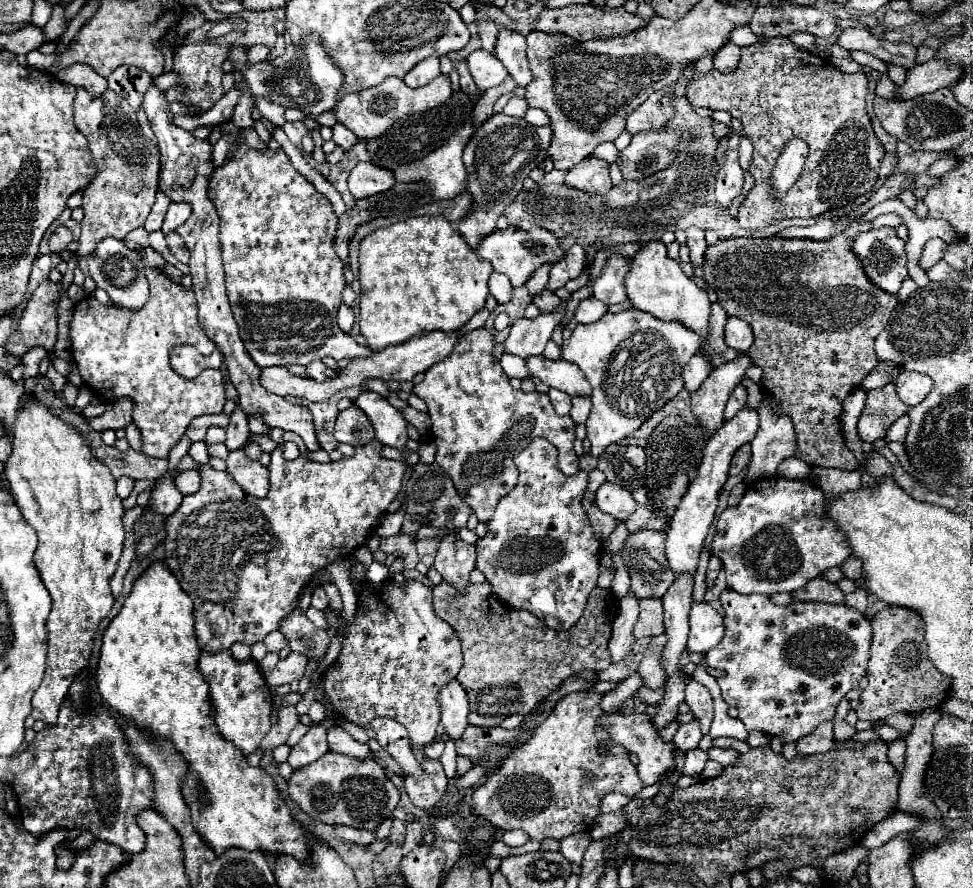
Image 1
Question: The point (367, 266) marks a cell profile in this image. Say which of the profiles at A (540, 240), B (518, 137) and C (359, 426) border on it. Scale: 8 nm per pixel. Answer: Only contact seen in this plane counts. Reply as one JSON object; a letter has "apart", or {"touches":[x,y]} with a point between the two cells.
{"A":{"touches":[483,258]},"B":{"touches":[462,237]},"C":"apart"}

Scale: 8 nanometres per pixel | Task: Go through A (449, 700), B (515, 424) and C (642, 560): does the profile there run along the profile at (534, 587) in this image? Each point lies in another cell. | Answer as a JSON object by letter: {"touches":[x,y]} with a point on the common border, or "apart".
{"A":"apart","B":{"touches":[517,468]},"C":"apart"}

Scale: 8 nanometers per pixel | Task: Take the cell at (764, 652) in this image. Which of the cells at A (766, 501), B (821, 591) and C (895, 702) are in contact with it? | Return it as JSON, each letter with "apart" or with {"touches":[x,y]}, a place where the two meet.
{"A":{"touches":[746,594]},"B":{"touches":[818,601]},"C":{"touches":[870,645]}}

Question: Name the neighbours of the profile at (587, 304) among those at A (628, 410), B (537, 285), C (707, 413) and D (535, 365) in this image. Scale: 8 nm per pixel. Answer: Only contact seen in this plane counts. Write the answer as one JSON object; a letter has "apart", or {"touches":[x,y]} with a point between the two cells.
{"A":{"touches":[594,321]},"B":"apart","C":"apart","D":"apart"}

